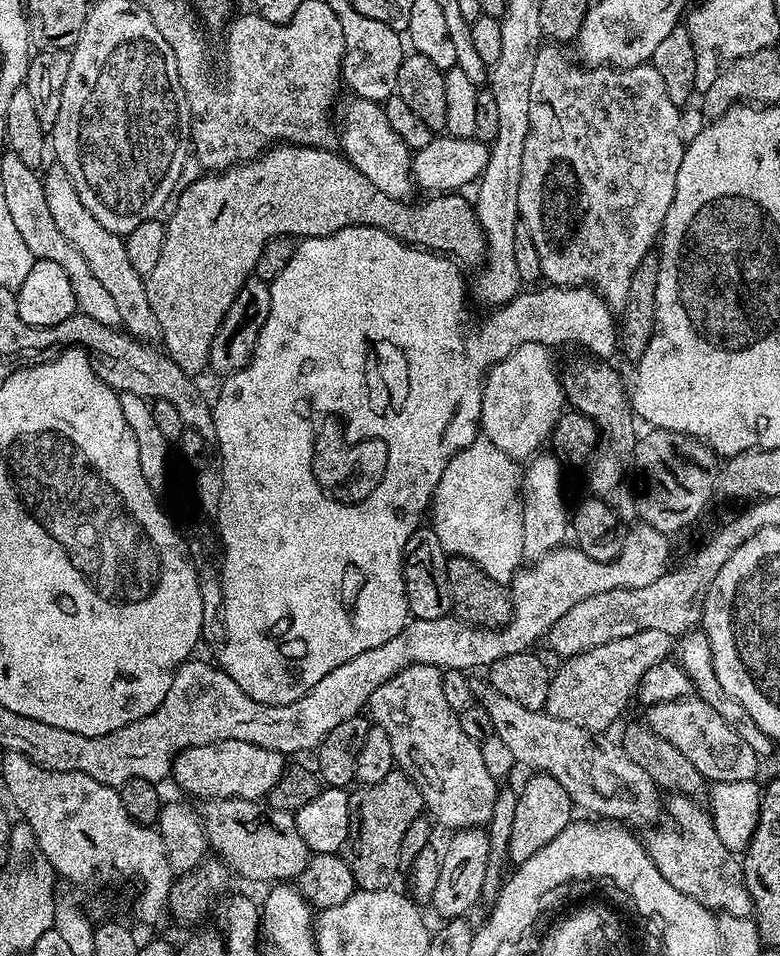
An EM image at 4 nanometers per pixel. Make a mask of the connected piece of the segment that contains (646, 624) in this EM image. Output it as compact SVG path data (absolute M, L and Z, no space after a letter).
M668 570L662 578L658 578L658 582L650 582L650 586L606 590L602 594L582 598L582 602L570 606L570 610L566 610L566 614L562 614L562 618L558 618L558 622L554 622L554 626L549 628L546 642L560 658L567 658L577 656L578 653L594 646L602 646L611 640L630 638L630 634L638 634L642 630L662 630L670 637L679 638L685 632L693 631L701 623L703 599L700 588L684 588L684 572Z

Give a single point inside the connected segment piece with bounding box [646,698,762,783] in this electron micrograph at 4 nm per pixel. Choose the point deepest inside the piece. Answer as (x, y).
(697, 730)

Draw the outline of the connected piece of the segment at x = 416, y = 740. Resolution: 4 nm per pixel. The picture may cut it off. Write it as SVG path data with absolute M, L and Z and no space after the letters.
M412 664L404 668L397 676L374 690L366 708L375 727L384 728L386 734L390 734L390 746L396 759L395 767L405 772L416 783L424 799L425 809L438 824L440 822L448 828L447 830L487 825L487 820L491 818L492 811L496 808L498 780L483 764L481 745L466 738L466 734L462 734L458 713L450 710L446 703L446 698L442 694L441 669L432 664Z

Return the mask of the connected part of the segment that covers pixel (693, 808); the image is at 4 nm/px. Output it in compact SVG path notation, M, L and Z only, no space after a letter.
M673 795L667 801L666 816L672 819L669 828L660 828L646 836L646 847L654 866L676 890L702 902L713 913L726 916L753 915L752 899L746 890L741 857L722 844L712 825L711 815L700 809L691 796Z

